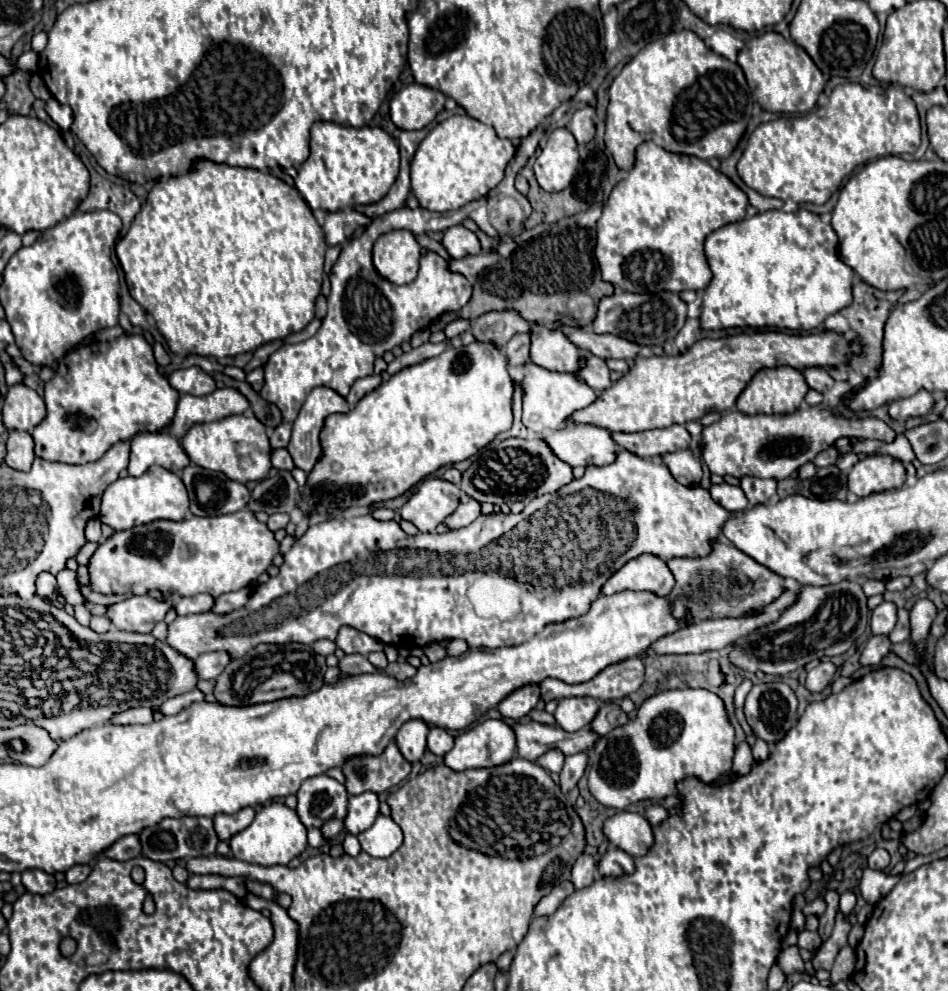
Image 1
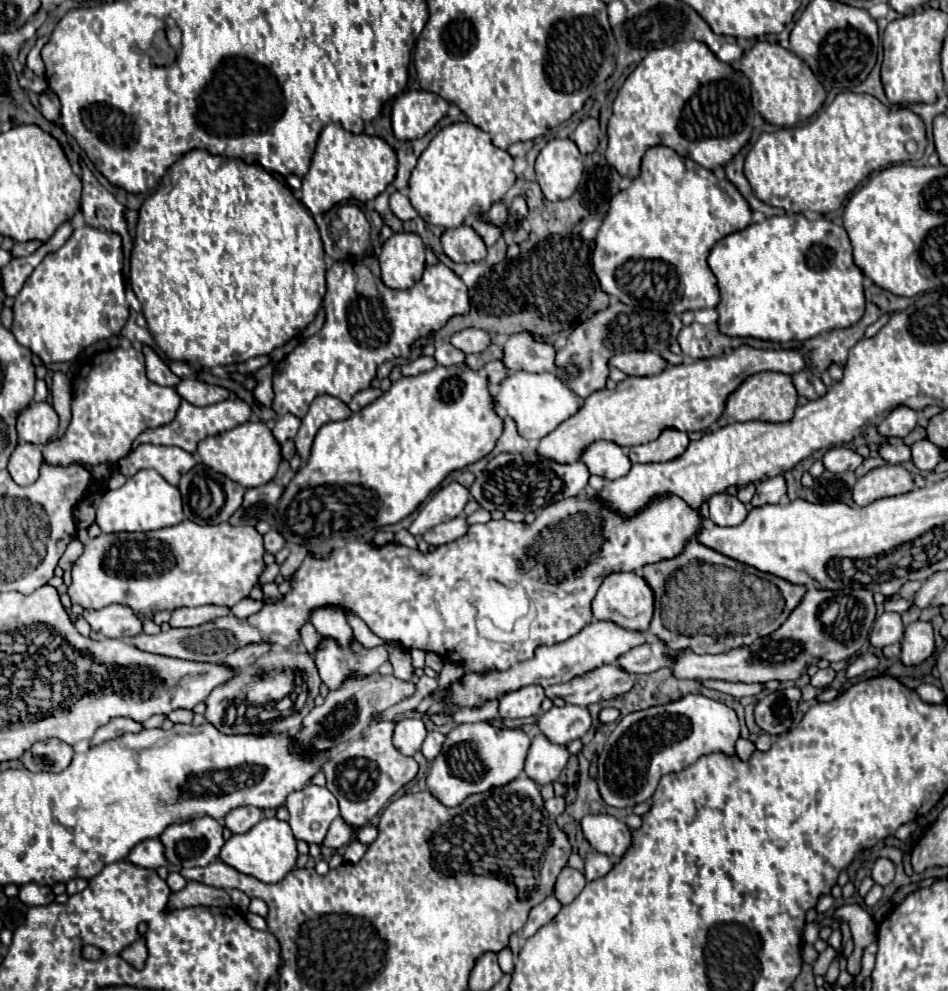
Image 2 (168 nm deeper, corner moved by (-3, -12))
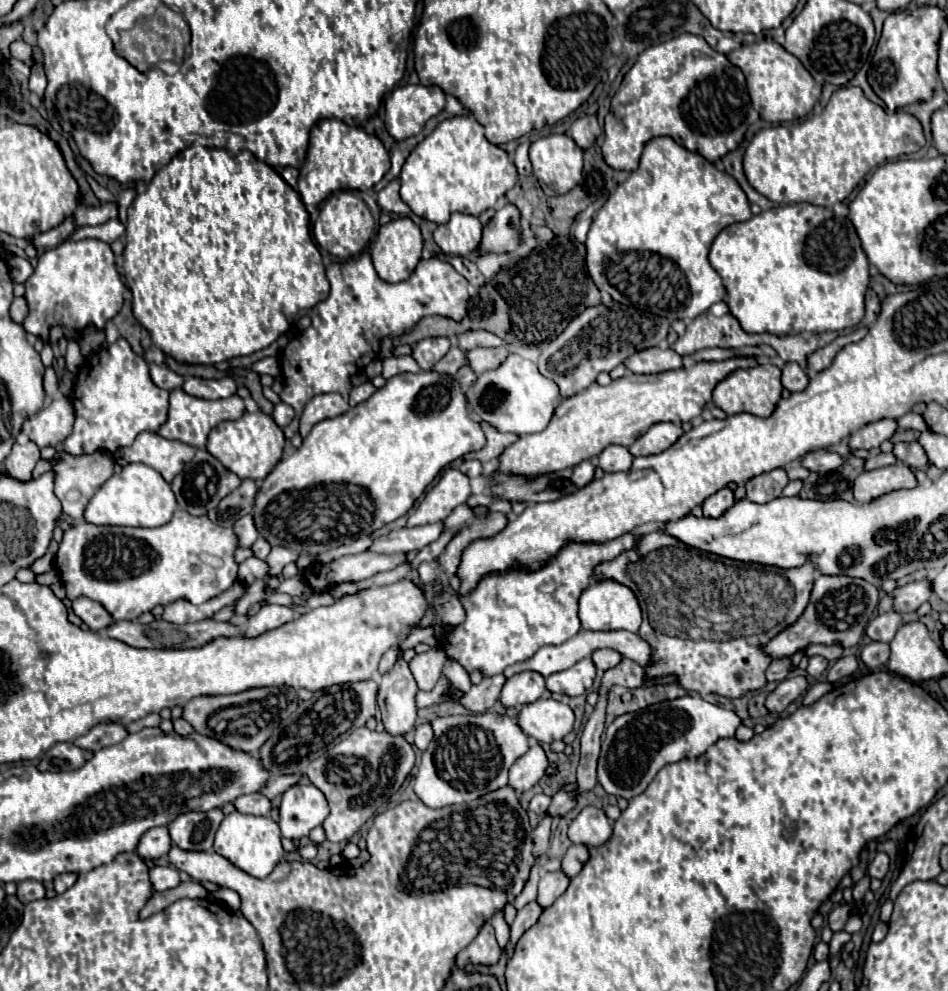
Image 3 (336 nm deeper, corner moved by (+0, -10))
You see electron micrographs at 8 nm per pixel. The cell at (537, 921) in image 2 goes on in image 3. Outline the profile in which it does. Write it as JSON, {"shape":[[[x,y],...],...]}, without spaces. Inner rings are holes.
{"shape":[[[534,900],[534,902],[528,902],[528,904],[516,914],[516,918],[514,918],[514,924],[512,924],[512,930],[510,930],[510,942],[516,944],[516,942],[520,940],[520,936],[538,922],[538,918],[540,918],[542,912],[544,912],[544,908],[542,908],[536,900]]]}

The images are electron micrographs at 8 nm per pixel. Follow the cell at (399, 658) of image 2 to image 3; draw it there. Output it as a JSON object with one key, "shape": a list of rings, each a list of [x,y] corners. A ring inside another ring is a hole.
{"shape":[[[398,658],[394,668],[380,678],[378,708],[382,712],[382,724],[390,736],[406,736],[416,724],[414,696],[418,686],[412,678],[408,662]]]}

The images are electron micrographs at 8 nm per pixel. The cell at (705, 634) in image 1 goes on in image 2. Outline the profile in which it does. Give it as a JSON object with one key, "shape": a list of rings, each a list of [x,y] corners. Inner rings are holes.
{"shape":[[[653,640],[651,644],[631,648],[631,652],[619,656],[617,662],[629,674],[649,674],[659,668],[669,668],[673,664],[673,658],[661,640]]]}

